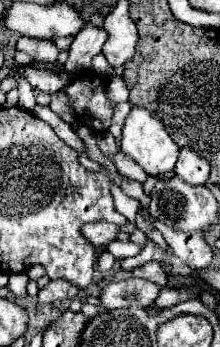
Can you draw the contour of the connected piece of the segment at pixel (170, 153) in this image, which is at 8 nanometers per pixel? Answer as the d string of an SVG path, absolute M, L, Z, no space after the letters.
M138 106L132 108L132 112L128 114L128 118L124 122L120 150L128 158L132 158L136 164L140 164L148 176L158 176L162 172L172 170L178 160L178 146L174 144L174 140L170 138L170 134L162 126L162 122L154 120L154 116L148 110L140 110Z

